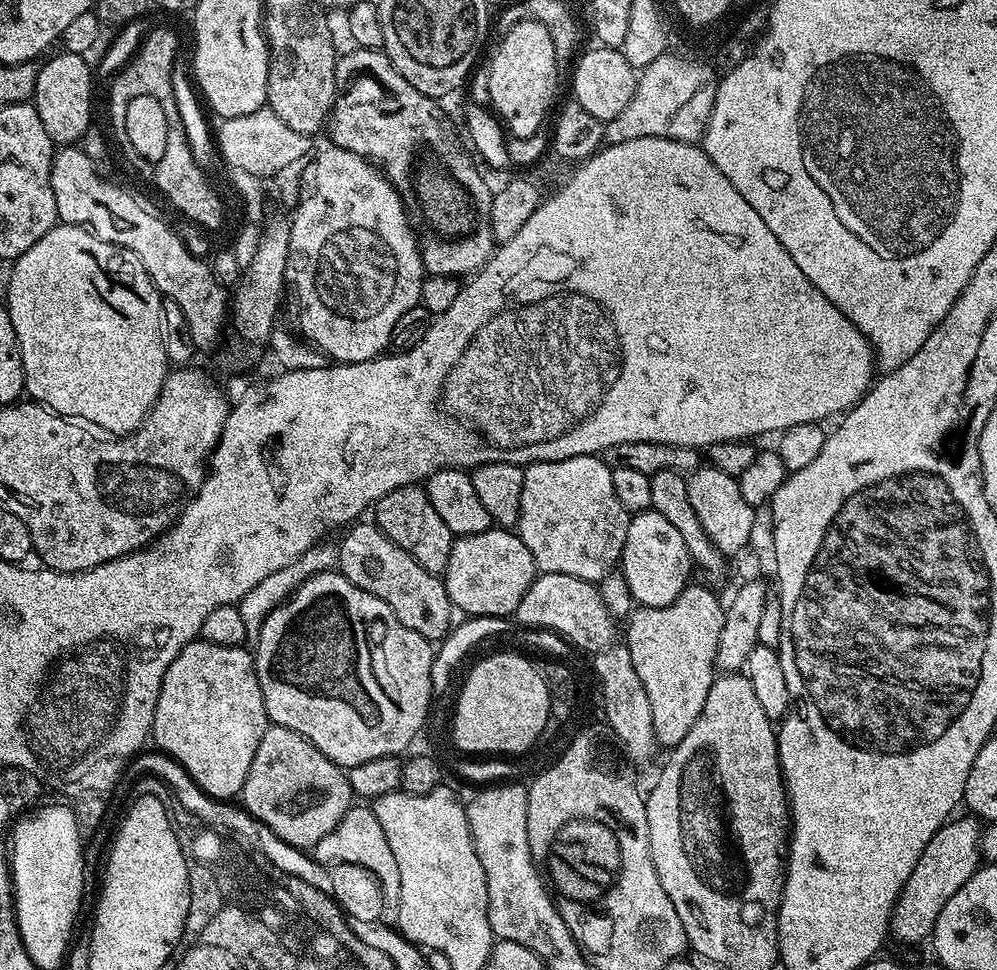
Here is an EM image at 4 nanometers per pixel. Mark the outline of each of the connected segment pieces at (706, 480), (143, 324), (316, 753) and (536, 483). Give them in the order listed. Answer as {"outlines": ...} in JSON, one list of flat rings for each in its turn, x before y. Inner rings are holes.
{"outlines":[[[701,466,687,477,690,490,690,502,694,505,694,514,702,522,702,530,710,534,710,540,718,546,725,557,735,557,737,553,749,547,748,539,752,536,752,527,756,524,753,505,742,498,739,479,713,466]],[[57,223,56,227,51,228,42,238,38,238,38,242,34,242,34,246,30,246,30,250,26,250,26,254,22,254,13,263,6,295,6,307,10,314,10,322,14,322,14,334,18,334,18,346,22,354,25,393,35,403,51,408,60,416,83,422,101,433,111,434,113,437,128,435,129,432,140,427,142,421,148,416,149,410,152,409,152,403,158,398,164,385,164,379,167,378,170,371,160,322,161,303,162,297,154,286,150,274,146,274,142,262,129,248,120,248,116,244,106,242,95,236,93,232,89,232,88,229,78,227,77,224]],[[272,724,266,734,262,734,262,742,258,742,258,754,254,754,254,762,250,762,250,774,246,774,239,799,257,825,274,830,274,834,278,834,282,842,290,842,290,846,311,850,342,820,342,814,353,807,354,793,347,771,326,758,318,746,294,730]],[[599,455,565,460,538,460,524,468,522,506,514,528,526,550,530,550,530,558,534,558,540,572,570,574,570,578,593,582,603,580,620,563,629,519,626,506,622,506,622,502,618,502,618,494,614,494,612,469]]]}

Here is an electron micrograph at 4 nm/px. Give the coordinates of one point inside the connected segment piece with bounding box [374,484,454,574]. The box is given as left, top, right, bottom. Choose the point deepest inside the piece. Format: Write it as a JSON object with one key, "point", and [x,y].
{"point":[405,515]}

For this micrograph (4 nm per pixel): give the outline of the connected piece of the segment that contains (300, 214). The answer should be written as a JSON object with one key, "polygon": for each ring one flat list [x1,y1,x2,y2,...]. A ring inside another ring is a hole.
{"polygon":[[361,160,350,162,352,163,349,164,348,168,316,169,317,165,312,162,305,167,300,200,290,216,290,250,286,254,286,274,284,275,286,308,288,304,288,316,292,319,293,324,291,327,293,329,300,328,299,335,308,344,323,353,329,361,337,364,366,362,381,355,390,345,391,331,394,330,394,324,398,318,401,318,406,310,420,304,420,291,426,275,424,263,420,257,417,233,408,222,408,213,404,211,404,203,400,201,400,196,396,193,396,188,391,180,375,164]]}

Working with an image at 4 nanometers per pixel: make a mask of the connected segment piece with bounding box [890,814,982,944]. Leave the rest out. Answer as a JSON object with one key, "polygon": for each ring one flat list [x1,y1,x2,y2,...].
{"polygon":[[971,814,963,815,949,819,936,831,934,838,926,842,926,850,922,850,918,866,914,866,910,878,906,878,906,886,902,886,900,896,896,899,890,925,891,939,901,940,904,944,927,941,934,930,938,914,942,914,942,906,946,906,958,886,962,886,962,882,966,882,966,878,970,878,981,867,981,821]]}

